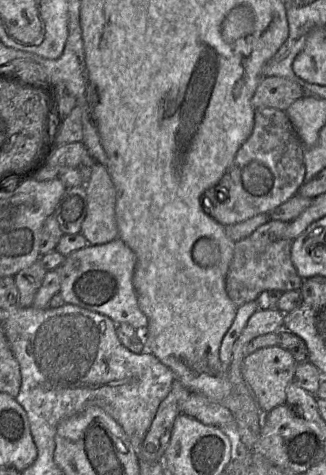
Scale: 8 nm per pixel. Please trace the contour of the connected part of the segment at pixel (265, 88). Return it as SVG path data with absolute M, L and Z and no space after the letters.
M271 76L261 80L251 102L255 109L270 107L286 111L304 95L304 89L296 82L284 77Z

